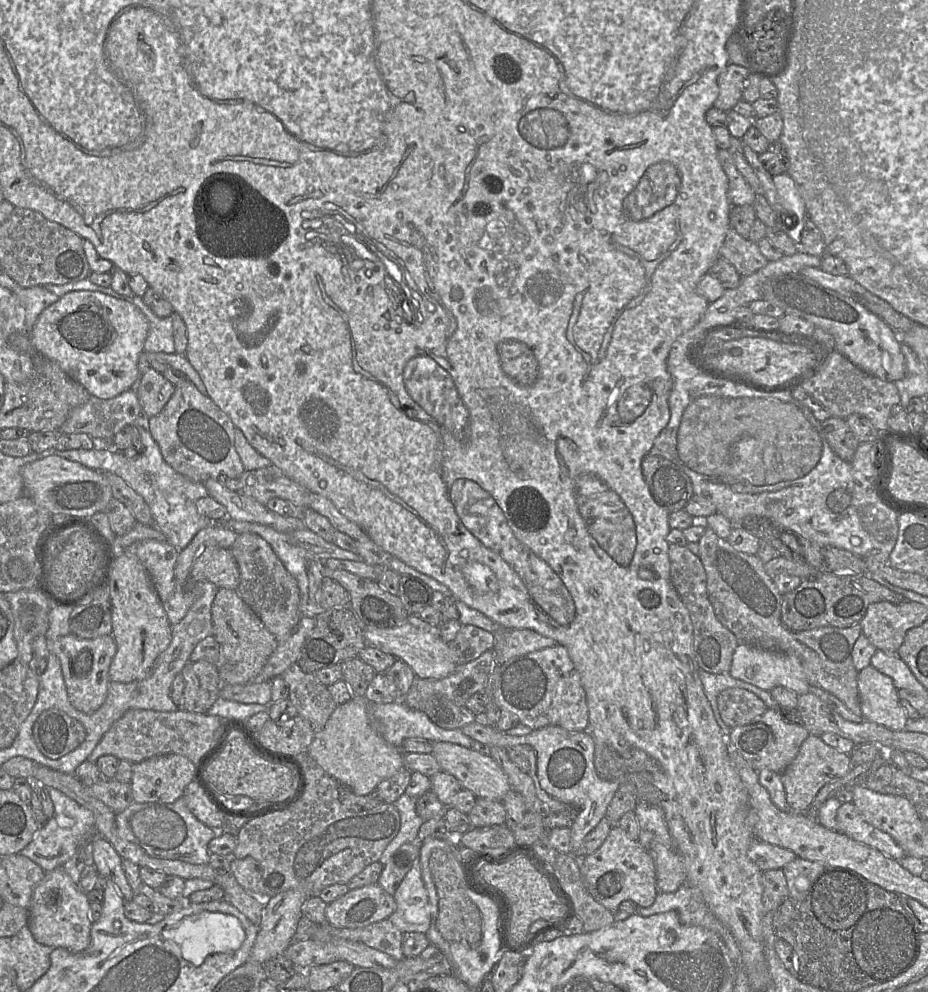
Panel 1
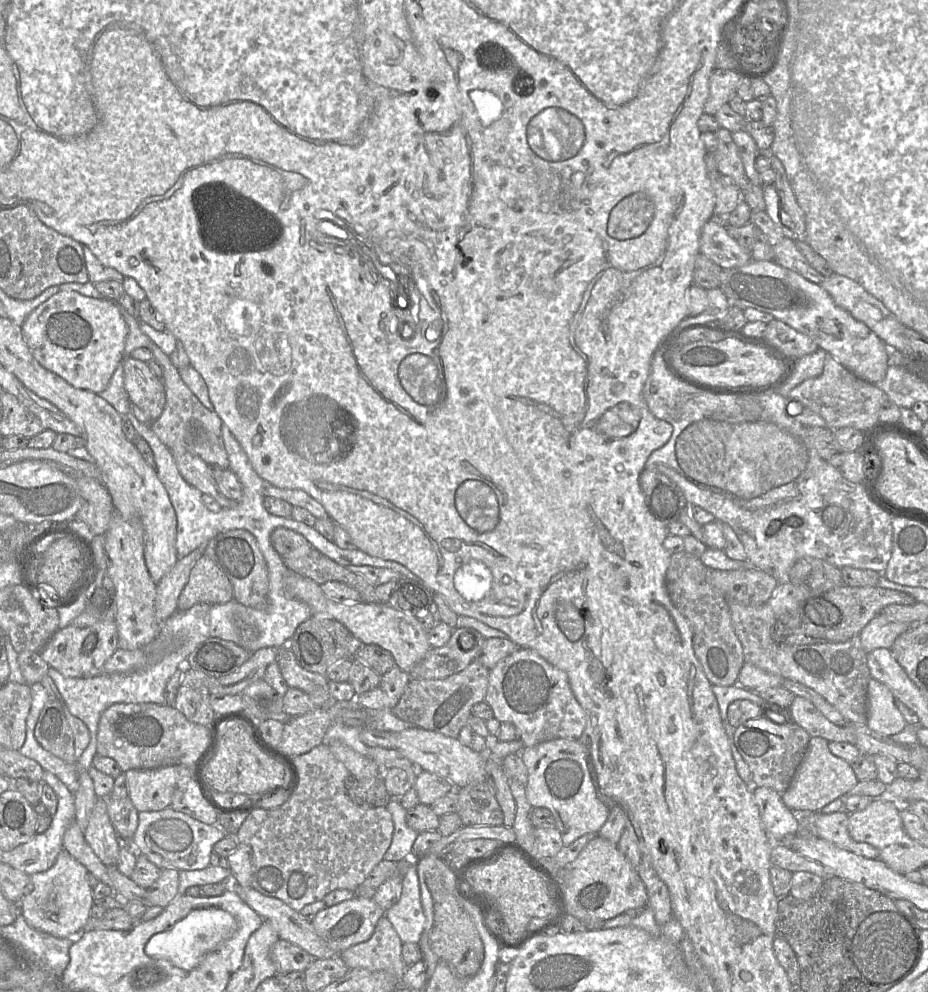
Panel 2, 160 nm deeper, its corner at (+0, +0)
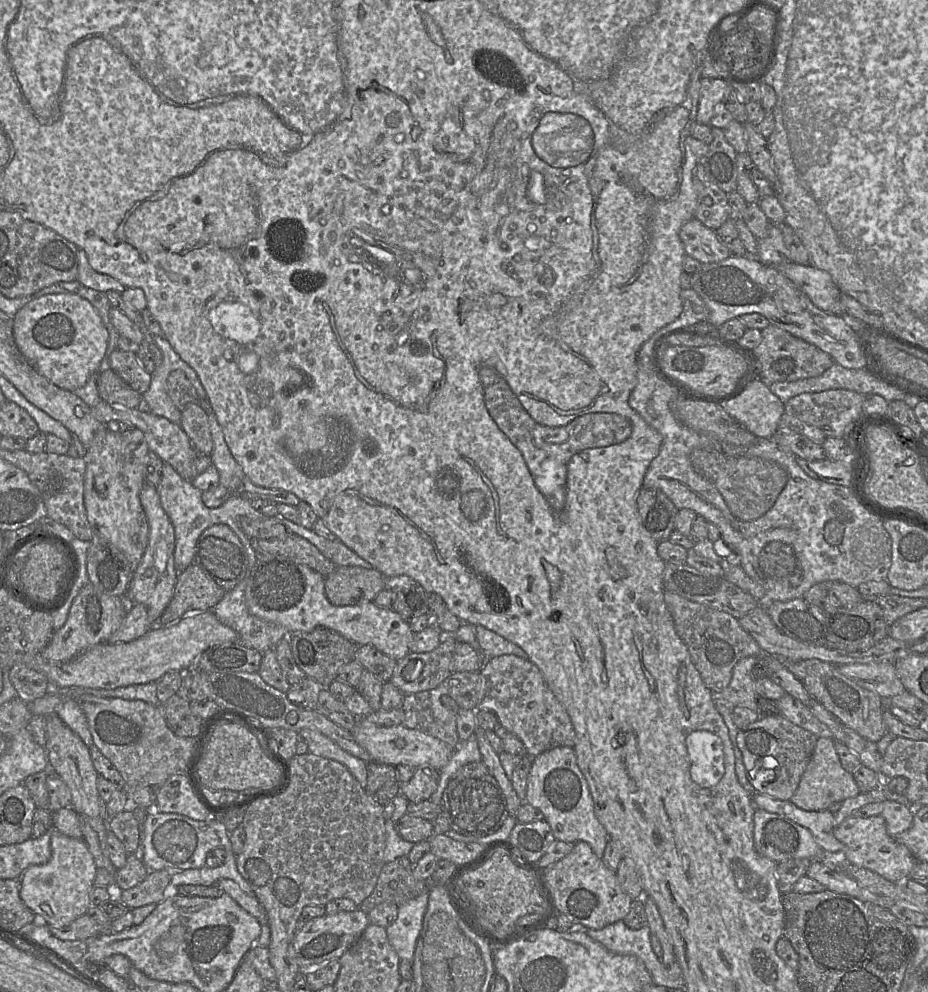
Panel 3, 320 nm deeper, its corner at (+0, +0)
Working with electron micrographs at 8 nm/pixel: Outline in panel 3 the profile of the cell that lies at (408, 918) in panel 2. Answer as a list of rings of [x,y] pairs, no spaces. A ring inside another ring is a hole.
[[[429,890],[402,903],[396,920],[386,928],[387,937],[401,960],[413,960],[416,941],[422,929]]]

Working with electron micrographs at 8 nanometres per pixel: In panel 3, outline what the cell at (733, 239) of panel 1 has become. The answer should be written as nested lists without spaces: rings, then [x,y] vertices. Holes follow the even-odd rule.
[[[696,218],[683,224],[679,237],[686,255],[702,264],[720,262],[731,256],[729,249],[718,239],[716,231],[706,227]]]

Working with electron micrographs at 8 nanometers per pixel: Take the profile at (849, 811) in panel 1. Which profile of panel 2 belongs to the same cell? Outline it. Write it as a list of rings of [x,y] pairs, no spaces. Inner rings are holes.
[[[845,810],[831,814],[821,812],[815,812],[815,814],[815,826],[819,838],[856,855],[869,859],[878,859],[879,852],[875,847],[852,839],[848,831],[849,814]]]

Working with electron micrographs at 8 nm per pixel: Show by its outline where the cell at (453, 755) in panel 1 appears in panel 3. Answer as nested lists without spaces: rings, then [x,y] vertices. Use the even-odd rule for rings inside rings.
[[[358,719],[350,732],[357,743],[370,754],[373,761],[394,767],[398,765],[432,766],[441,770],[447,765],[454,752],[454,749],[438,738],[404,725],[383,727],[366,719]]]

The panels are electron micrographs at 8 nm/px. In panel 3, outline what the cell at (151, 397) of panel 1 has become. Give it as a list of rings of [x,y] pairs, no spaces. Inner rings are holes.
[[[117,348],[110,354],[109,363],[110,369],[139,394],[148,390],[151,374],[142,367],[135,353]]]

